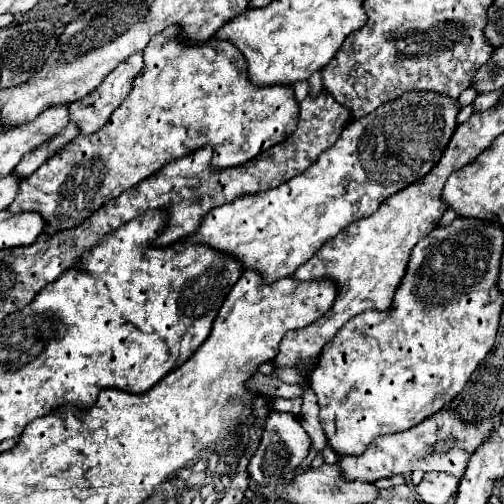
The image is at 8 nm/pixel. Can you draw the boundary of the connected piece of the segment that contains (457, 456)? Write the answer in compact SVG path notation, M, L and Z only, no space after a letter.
M442 409L408 431L376 437L368 445L368 449L360 455L342 455L338 459L340 475L346 481L374 483L374 481L390 477L390 475L402 475L402 473L410 473L414 469L422 469L424 473L426 471L444 471L444 473L450 473L456 479L460 479L468 465L468 457L474 453L474 449L478 449L482 445L484 437L488 437L488 433L496 425L500 425L500 415L492 417L492 419L484 419L480 423L464 423L452 409Z

